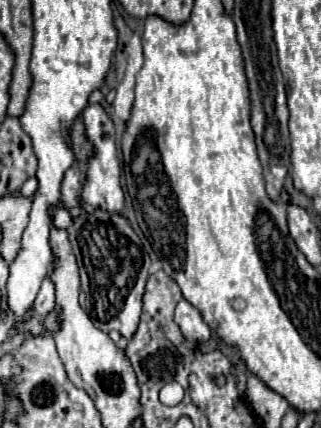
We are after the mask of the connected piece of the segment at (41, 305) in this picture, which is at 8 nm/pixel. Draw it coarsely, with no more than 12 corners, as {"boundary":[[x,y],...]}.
{"boundary":[[45,278],[35,298],[35,312],[47,316],[55,308],[55,288]]}

